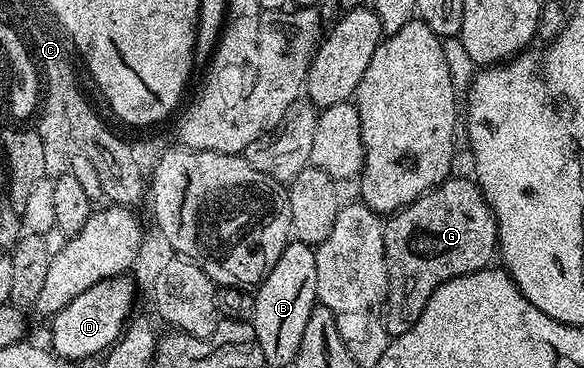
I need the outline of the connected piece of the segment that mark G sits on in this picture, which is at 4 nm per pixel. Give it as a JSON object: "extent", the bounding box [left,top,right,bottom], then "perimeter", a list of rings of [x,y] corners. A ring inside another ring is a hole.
{"extent":[383,178,499,338],"perimeter":[[[448,178],[443,183],[438,184],[433,190],[426,192],[421,198],[417,198],[409,206],[400,208],[384,223],[383,233],[385,234],[385,258],[387,259],[387,302],[383,313],[383,325],[387,328],[388,337],[394,338],[405,334],[405,330],[409,330],[417,322],[417,318],[421,318],[421,310],[425,310],[425,306],[429,302],[429,298],[433,298],[433,290],[437,290],[437,286],[441,286],[445,282],[449,282],[458,276],[464,276],[470,272],[479,272],[482,268],[488,267],[496,259],[497,249],[499,247],[499,231],[497,230],[497,222],[495,216],[491,213],[491,208],[487,205],[487,200],[483,196],[483,191],[475,183],[474,179],[455,180],[456,178]]]}

